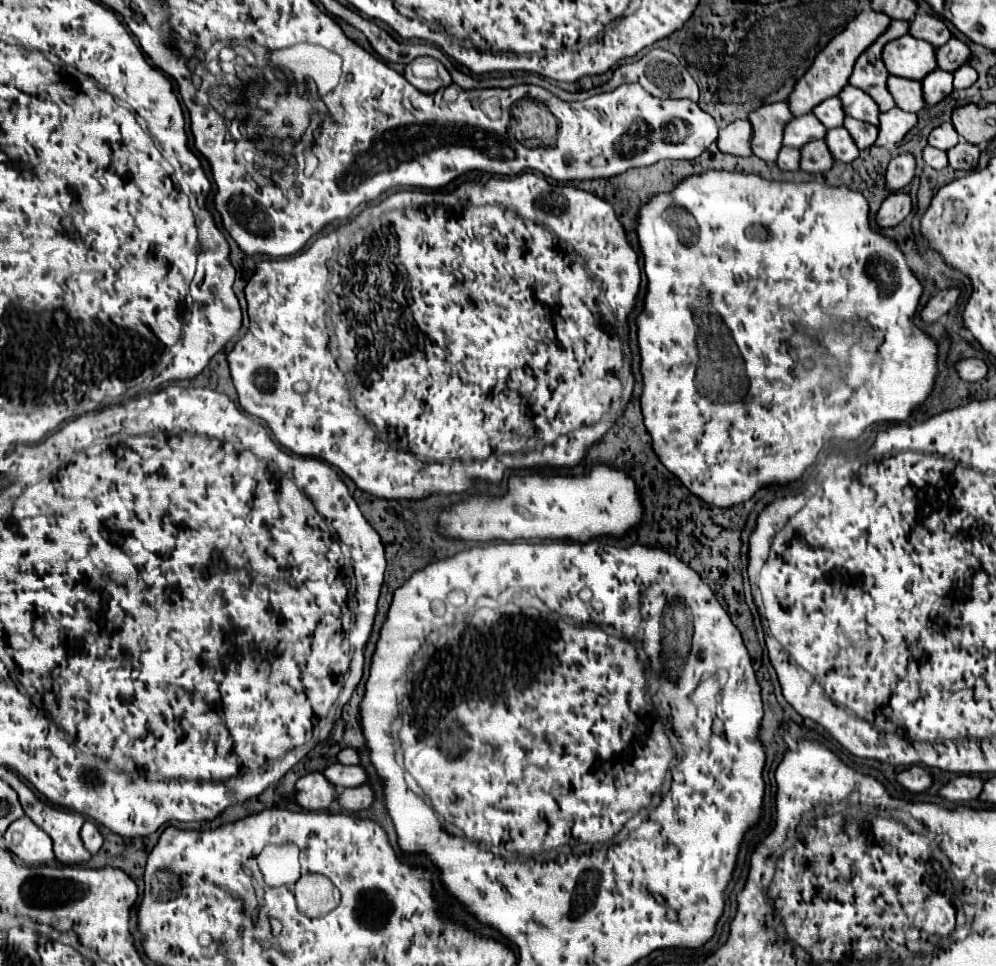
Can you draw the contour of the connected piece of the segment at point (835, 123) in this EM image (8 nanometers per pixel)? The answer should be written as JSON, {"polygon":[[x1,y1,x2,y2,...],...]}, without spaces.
{"polygon":[[830,97,822,103,818,103,812,113,818,117,818,121,822,121,822,125,826,125,826,129,834,129,840,127,844,121,844,111,842,111,842,103,838,97]]}

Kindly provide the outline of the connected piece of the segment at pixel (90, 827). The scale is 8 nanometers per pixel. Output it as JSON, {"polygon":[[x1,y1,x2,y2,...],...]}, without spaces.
{"polygon":[[86,821,86,823,84,823,84,827,82,827,82,831,80,831,80,837,82,837,86,849,88,849,92,855,96,855,96,853,100,851,104,839,102,839,98,827,96,827,92,821]]}

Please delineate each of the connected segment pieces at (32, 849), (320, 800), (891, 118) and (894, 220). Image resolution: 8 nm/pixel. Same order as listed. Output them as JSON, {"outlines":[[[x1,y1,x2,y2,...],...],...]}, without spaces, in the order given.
{"outlines":[[[20,817,8,827,4,835,4,849,14,853,26,865,40,865,54,861,50,837,28,817]],[[308,773,296,781,294,801,306,811,320,811,336,801,336,791,322,773]],[[898,107,880,113,880,123,878,123,878,139,876,145,878,147,888,147,894,145,898,141,902,141,902,137,916,125,916,115,914,113,906,113]],[[892,193,884,199,882,207,878,209,876,213,876,225,882,227,882,229,888,229,888,227,896,227,908,213,912,211,912,203,910,203,910,197,904,195,904,193]]]}

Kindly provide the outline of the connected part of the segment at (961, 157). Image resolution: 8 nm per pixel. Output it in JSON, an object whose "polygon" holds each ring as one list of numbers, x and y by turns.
{"polygon":[[964,139,958,141,958,145,954,149,948,149,948,163,952,169,962,169,962,171,972,171,978,165,978,157,980,157,980,149]]}

